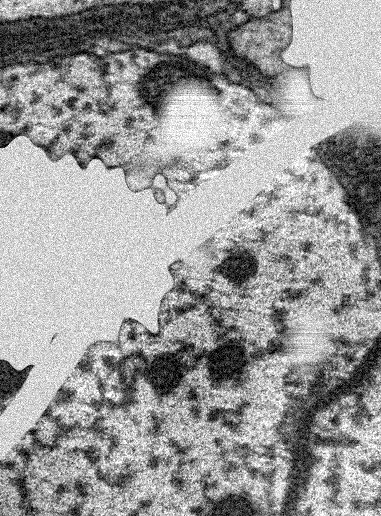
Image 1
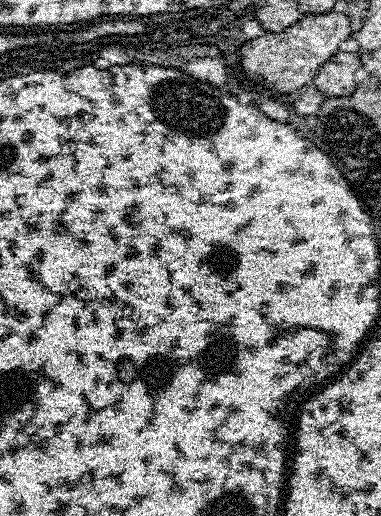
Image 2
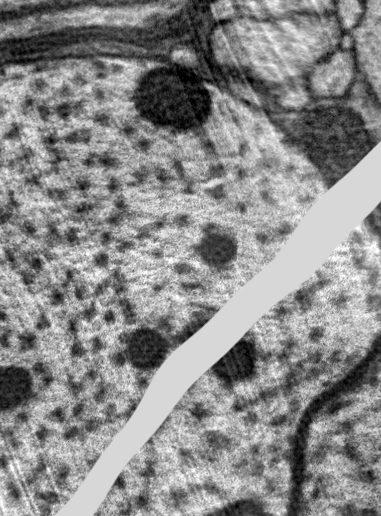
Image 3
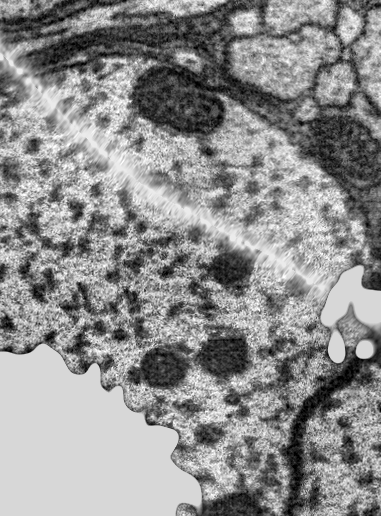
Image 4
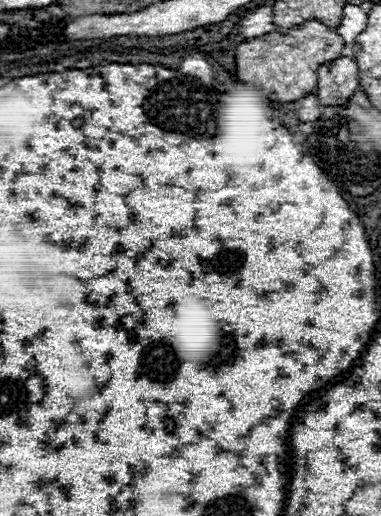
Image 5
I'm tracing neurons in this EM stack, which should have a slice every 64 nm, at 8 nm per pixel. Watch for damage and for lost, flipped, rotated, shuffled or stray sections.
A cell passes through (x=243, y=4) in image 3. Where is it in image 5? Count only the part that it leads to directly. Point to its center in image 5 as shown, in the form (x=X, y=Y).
(x=307, y=0)

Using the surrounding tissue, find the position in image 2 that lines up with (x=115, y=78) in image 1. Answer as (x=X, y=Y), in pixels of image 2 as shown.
(x=125, y=91)

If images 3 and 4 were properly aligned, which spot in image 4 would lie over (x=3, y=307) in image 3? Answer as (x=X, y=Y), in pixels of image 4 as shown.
(x=11, y=315)

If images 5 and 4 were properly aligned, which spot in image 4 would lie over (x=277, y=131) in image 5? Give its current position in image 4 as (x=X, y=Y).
(x=272, y=132)

